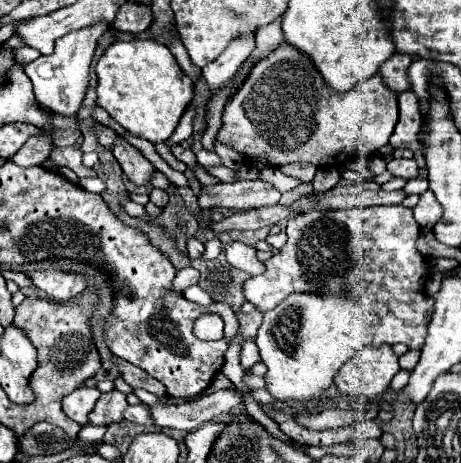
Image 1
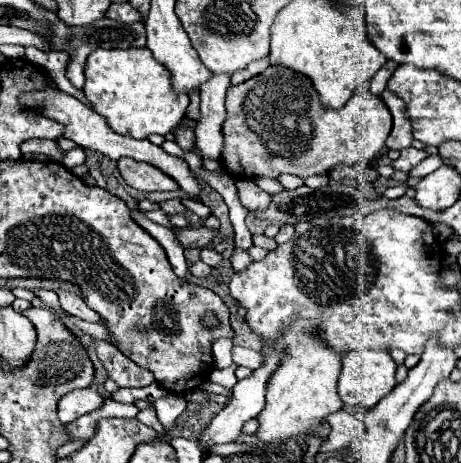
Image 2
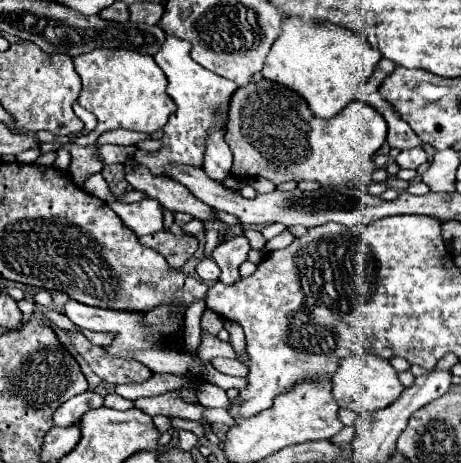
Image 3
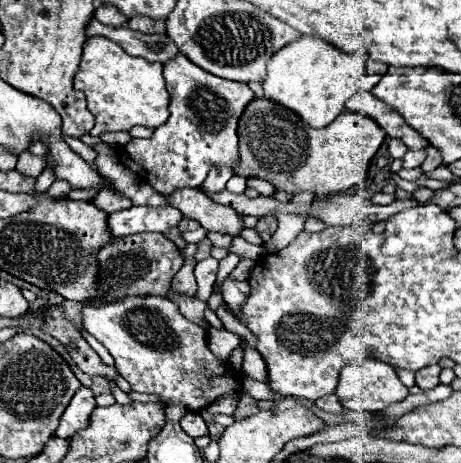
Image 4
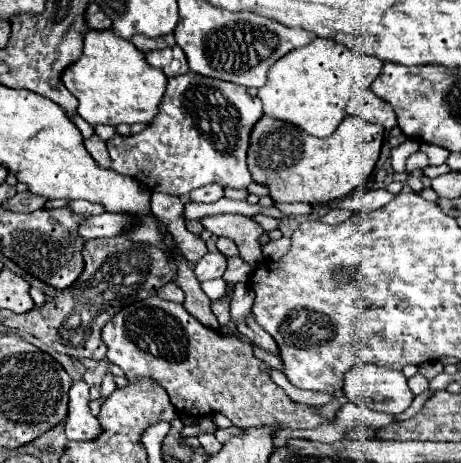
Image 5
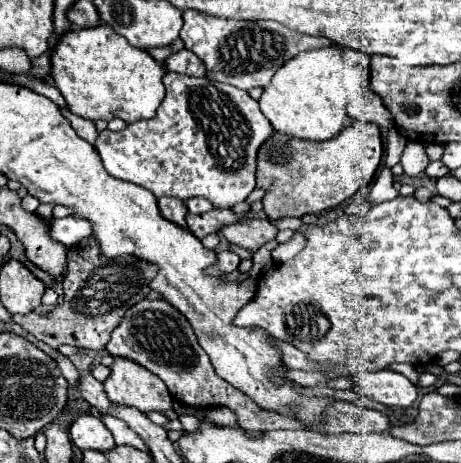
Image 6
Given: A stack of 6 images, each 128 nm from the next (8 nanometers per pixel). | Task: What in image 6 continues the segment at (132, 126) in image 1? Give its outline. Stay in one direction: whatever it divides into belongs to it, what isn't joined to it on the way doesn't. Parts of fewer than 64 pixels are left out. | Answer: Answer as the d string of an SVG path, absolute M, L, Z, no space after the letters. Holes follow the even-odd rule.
M110 26L76 28L64 34L52 54L52 84L66 98L70 112L88 120L120 118L126 124L152 118L164 100L164 68L146 50L138 50Z

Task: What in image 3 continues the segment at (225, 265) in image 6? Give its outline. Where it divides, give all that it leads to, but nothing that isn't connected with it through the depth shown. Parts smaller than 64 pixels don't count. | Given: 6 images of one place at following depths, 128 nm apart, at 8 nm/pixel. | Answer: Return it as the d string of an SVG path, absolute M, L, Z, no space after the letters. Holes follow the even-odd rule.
M204 258L204 260L198 262L196 272L198 272L198 276L200 276L202 280L218 280L218 276L220 276L218 264L216 264L214 260L208 260L208 258ZM196 302L186 310L184 320L183 349L188 353L195 354L201 342L200 316L204 310L204 302Z

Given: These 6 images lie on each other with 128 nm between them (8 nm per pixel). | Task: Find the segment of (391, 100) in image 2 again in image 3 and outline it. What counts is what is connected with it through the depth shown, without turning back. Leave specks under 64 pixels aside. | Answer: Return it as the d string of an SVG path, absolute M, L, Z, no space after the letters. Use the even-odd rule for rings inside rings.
M378 92L376 94L368 94L366 100L384 116L384 120L388 122L388 144L390 148L398 148L398 150L408 150L408 148L416 148L422 146L420 138L412 132L412 128L400 118L400 114L392 108L392 104L388 100L384 100Z

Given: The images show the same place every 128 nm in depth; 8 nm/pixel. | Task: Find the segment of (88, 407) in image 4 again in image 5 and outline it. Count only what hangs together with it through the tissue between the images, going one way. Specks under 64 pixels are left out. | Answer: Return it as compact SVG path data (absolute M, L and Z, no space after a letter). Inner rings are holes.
M74 382L74 386L70 388L70 414L64 422L68 440L90 442L96 440L96 436L100 434L100 424L96 416L90 412L88 402L90 386L86 382Z

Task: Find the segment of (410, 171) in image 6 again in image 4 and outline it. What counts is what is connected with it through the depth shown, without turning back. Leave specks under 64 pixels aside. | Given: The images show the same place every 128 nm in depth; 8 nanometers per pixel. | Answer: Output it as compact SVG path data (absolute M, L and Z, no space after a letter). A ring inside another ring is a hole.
M408 150L402 158L404 168L418 168L426 158L426 150Z

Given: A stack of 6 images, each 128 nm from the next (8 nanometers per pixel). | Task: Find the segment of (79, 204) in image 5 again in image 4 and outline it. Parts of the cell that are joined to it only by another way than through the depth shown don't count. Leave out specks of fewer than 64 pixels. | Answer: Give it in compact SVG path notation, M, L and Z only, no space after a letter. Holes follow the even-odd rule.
M100 190L98 196L94 198L94 204L104 210L104 212L116 212L116 210L124 210L132 206L132 200L126 198L124 194L116 192L116 190Z

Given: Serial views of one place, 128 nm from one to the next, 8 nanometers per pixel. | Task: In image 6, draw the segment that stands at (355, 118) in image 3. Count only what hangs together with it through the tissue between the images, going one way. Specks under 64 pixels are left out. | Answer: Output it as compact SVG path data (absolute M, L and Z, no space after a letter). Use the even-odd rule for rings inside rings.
M354 120L338 136L324 142L296 140L274 130L260 146L256 160L256 184L266 190L262 198L264 212L270 220L278 220L284 216L320 214L334 208L372 182L380 158L382 140L376 124Z

